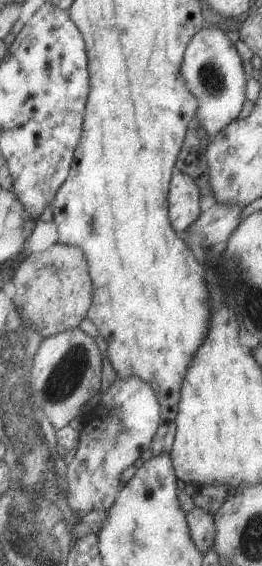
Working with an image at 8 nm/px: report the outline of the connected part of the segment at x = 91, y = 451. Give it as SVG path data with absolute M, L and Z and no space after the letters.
M116 374L110 387L99 389L100 402L85 412L82 430L79 431L76 454L67 465L67 505L76 514L84 516L93 510L106 512L113 504L121 489L121 473L140 458L142 452L150 448L154 433L159 425L160 405L150 385L134 375L120 377Z

